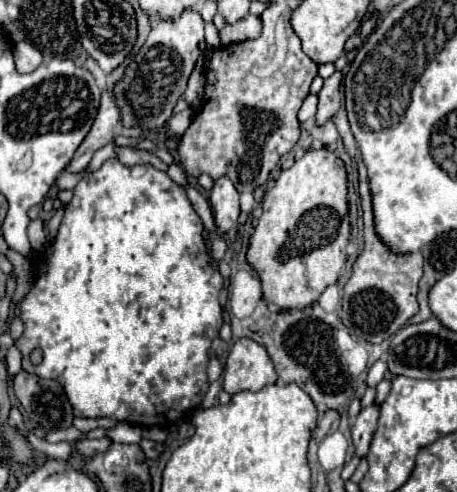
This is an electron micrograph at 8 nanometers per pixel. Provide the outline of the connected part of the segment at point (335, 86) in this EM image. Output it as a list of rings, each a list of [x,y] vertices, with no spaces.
[[[336,70],[330,78],[324,80],[324,86],[322,90],[318,92],[318,114],[316,114],[316,124],[324,124],[326,120],[330,120],[338,108],[341,107],[343,95],[340,91],[340,85],[342,84],[342,72]]]

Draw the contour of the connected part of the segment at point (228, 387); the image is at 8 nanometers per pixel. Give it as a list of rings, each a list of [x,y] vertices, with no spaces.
[[[252,338],[234,342],[224,366],[224,390],[232,396],[240,390],[260,390],[278,378],[266,348]]]

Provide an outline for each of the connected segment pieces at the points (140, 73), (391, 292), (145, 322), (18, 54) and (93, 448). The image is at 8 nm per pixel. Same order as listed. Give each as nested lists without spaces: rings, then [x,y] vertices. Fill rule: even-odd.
[[[192,8],[184,10],[180,18],[162,18],[152,24],[152,32],[142,46],[142,50],[132,58],[126,68],[124,80],[116,84],[114,96],[120,106],[120,116],[124,126],[138,124],[142,130],[152,130],[164,126],[172,116],[176,100],[184,94],[188,76],[202,54],[198,44],[204,40],[204,20]]]
[[[358,160],[360,174],[360,200],[364,210],[364,250],[354,262],[352,276],[344,286],[344,304],[342,304],[342,322],[354,332],[358,338],[378,344],[396,334],[416,312],[418,312],[418,282],[422,278],[422,254],[396,254],[392,252],[374,230],[374,214],[372,214],[372,192],[366,178],[366,166]]]
[[[116,158],[106,160],[98,170],[84,174],[80,182],[74,188],[72,200],[64,206],[64,216],[58,228],[58,234],[54,238],[54,254],[42,264],[42,274],[38,274],[32,290],[22,300],[22,322],[24,322],[24,334],[16,340],[18,350],[22,352],[22,368],[30,374],[36,374],[40,378],[52,378],[58,380],[66,396],[74,408],[74,416],[84,418],[98,418],[108,416],[116,418],[120,422],[132,422],[132,424],[146,424],[146,426],[168,426],[182,418],[188,410],[198,408],[202,402],[202,396],[208,390],[208,350],[212,340],[218,336],[220,326],[224,322],[222,318],[222,306],[220,306],[220,290],[222,290],[222,276],[218,272],[216,262],[212,264],[212,258],[206,254],[206,242],[204,242],[204,226],[200,216],[194,212],[186,190],[170,180],[170,176],[162,170],[156,170],[154,166],[122,166]],[[34,348],[42,348],[44,358],[40,364],[30,362],[30,352]]]
[[[18,42],[14,44],[14,60],[16,60],[16,70],[18,72],[32,72],[42,64],[42,54],[28,42]]]
[[[108,436],[100,438],[100,440],[82,438],[82,440],[76,444],[76,448],[78,448],[78,452],[80,452],[80,454],[84,454],[84,456],[88,458],[88,456],[96,456],[96,454],[102,454],[102,452],[106,452],[106,450],[110,448],[110,444],[112,444],[112,440],[110,440]]]

